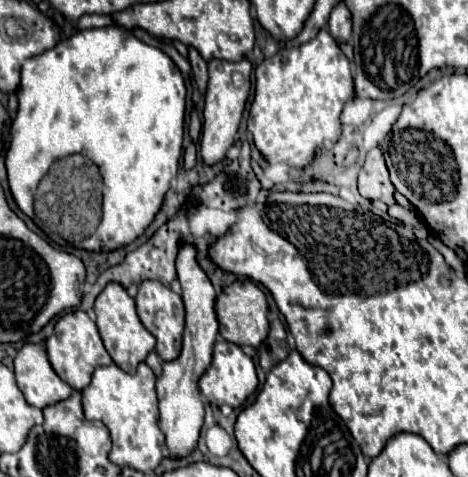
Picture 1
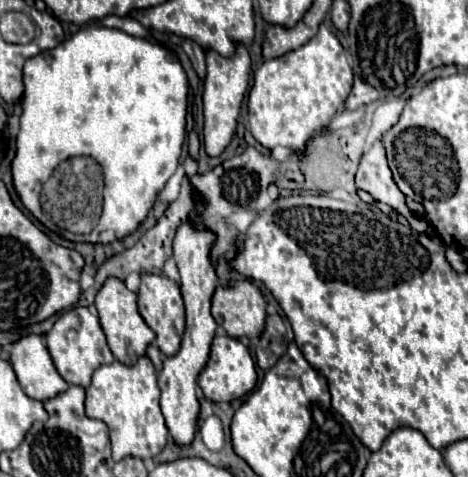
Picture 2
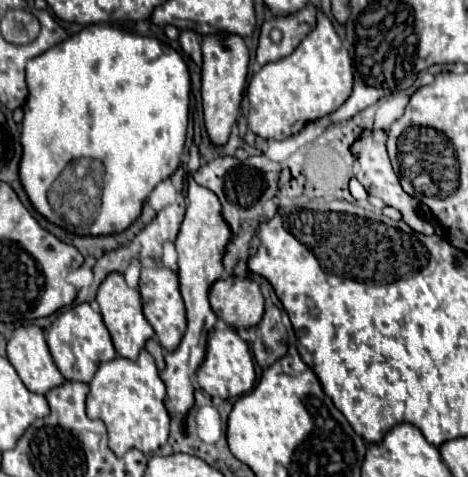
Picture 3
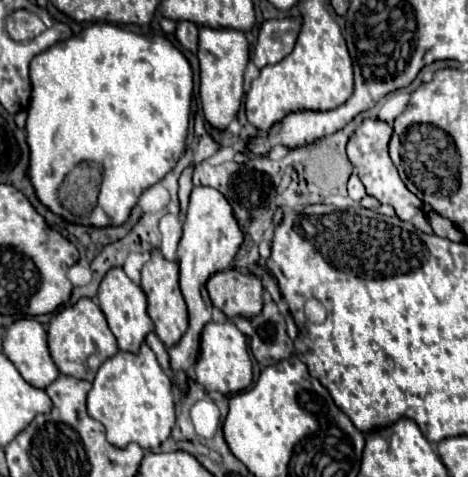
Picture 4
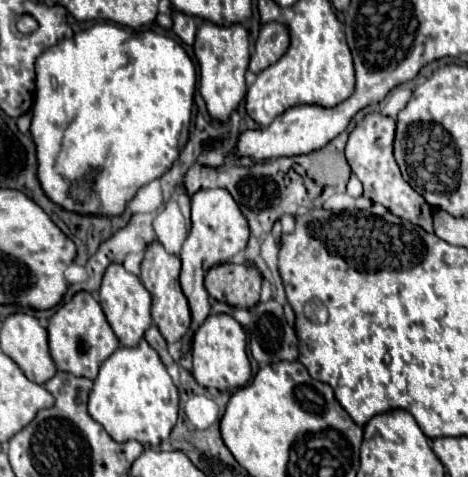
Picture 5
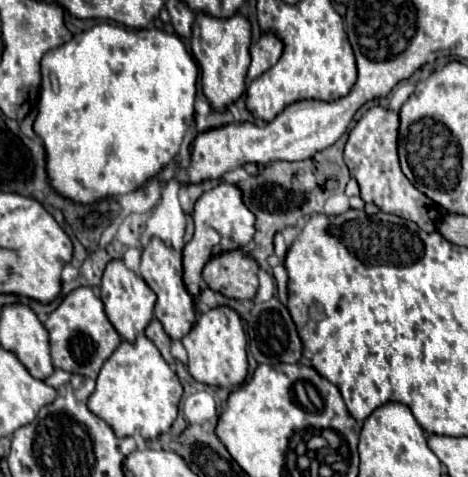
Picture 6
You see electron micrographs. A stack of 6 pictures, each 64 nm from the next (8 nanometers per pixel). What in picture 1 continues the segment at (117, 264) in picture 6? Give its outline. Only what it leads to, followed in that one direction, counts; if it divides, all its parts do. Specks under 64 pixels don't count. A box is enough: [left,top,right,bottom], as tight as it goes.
[94,282,156,372]

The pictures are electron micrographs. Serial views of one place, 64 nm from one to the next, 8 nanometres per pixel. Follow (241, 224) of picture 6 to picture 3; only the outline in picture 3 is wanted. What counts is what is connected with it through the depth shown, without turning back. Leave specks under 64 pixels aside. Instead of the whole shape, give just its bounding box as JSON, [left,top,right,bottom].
[162,176,234,418]

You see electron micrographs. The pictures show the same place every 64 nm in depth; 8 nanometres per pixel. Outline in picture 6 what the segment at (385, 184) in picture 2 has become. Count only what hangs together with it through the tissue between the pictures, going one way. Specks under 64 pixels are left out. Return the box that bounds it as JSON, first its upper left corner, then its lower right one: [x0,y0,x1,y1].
[344,106,442,232]

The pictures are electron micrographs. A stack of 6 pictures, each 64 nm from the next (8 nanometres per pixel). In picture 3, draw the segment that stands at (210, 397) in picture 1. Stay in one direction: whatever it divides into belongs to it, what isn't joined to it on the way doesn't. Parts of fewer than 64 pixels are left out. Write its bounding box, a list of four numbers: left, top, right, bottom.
[196,328,254,398]

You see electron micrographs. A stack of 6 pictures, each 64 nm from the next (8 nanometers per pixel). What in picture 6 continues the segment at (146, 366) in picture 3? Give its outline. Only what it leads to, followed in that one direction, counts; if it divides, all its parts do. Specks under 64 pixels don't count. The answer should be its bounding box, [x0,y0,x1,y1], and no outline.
[88,334,182,438]

